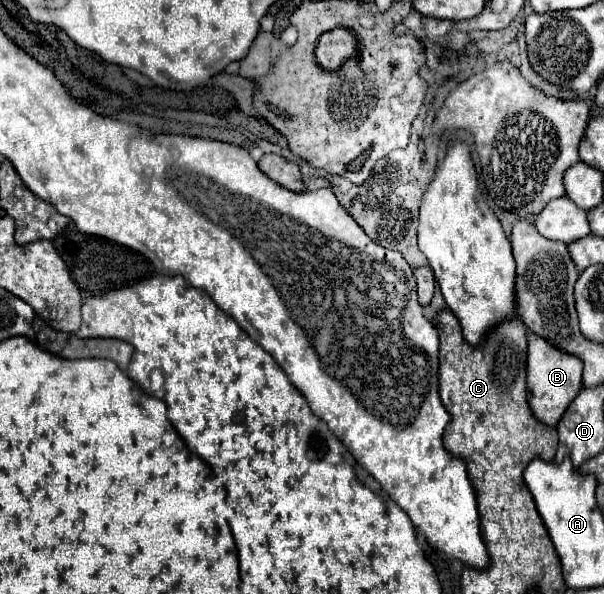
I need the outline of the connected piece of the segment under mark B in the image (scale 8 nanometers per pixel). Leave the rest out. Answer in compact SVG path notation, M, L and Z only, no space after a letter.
M529 334L529 350L527 350L527 390L529 390L529 406L543 424L555 426L567 406L577 396L577 390L583 386L581 382L583 362L577 356L565 354L551 346L547 340L537 334Z

